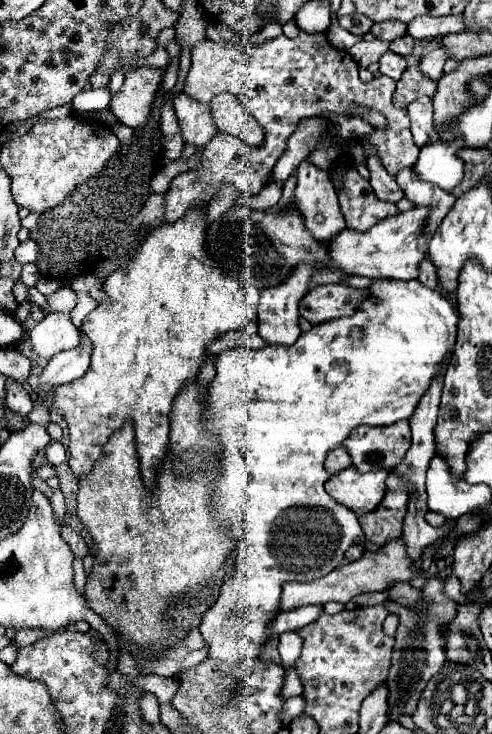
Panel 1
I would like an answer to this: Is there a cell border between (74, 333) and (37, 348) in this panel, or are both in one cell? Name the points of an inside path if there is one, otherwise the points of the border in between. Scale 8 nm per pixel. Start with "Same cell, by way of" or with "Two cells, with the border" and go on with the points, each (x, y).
Same cell, by way of (56, 335)

